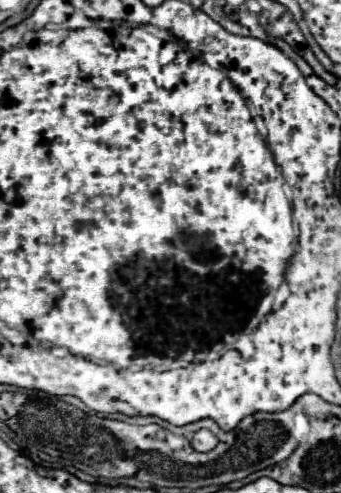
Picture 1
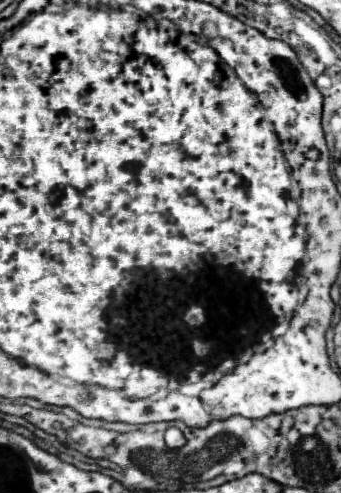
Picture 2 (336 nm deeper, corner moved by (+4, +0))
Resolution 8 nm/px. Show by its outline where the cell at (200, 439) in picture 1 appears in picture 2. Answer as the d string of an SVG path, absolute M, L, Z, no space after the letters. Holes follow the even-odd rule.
M170 427L170 429L166 431L164 439L166 439L166 445L168 445L170 449L180 449L182 445L186 445L186 437L184 437L182 431L176 429L176 427Z

